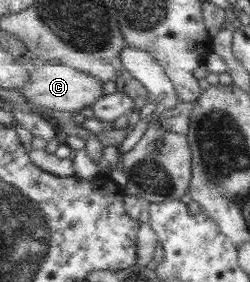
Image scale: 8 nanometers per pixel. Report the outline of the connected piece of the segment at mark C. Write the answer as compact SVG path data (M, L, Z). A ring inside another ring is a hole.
M44 63L31 64L32 81L21 91L30 103L61 112L78 113L85 107L91 108L105 96L105 82L83 70L67 65Z

